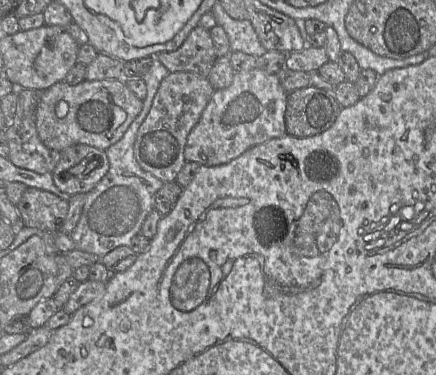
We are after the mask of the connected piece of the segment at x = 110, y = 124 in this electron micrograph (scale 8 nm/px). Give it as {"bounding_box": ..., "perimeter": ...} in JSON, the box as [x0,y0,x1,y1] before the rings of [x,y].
{"bounding_box":[36,79,143,151],"perimeter":[[[123,79],[85,80],[77,85],[61,81],[41,91],[36,129],[42,143],[56,151],[76,144],[105,151],[123,137],[143,106],[143,100],[126,86]]]}

